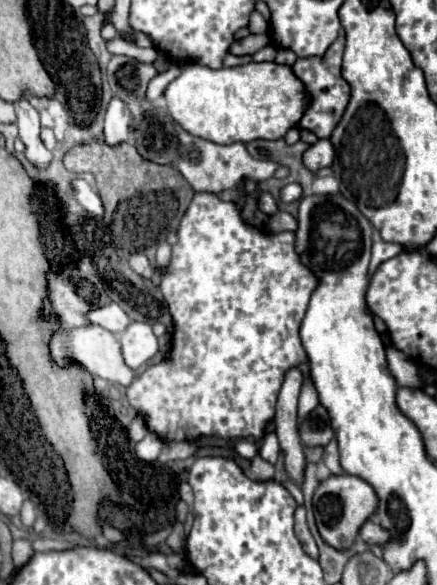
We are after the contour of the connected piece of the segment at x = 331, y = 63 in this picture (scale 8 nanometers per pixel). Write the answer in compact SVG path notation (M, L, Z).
M340 31L338 39L328 47L328 51L322 57L302 57L302 59L296 59L296 63L292 65L296 77L300 77L304 81L304 85L308 87L308 91L312 95L312 103L308 105L308 109L300 121L300 127L312 131L316 137L332 135L332 131L338 125L338 121L342 119L342 113L350 99L350 87L340 75L344 47L346 47L346 37L344 37L344 31Z

